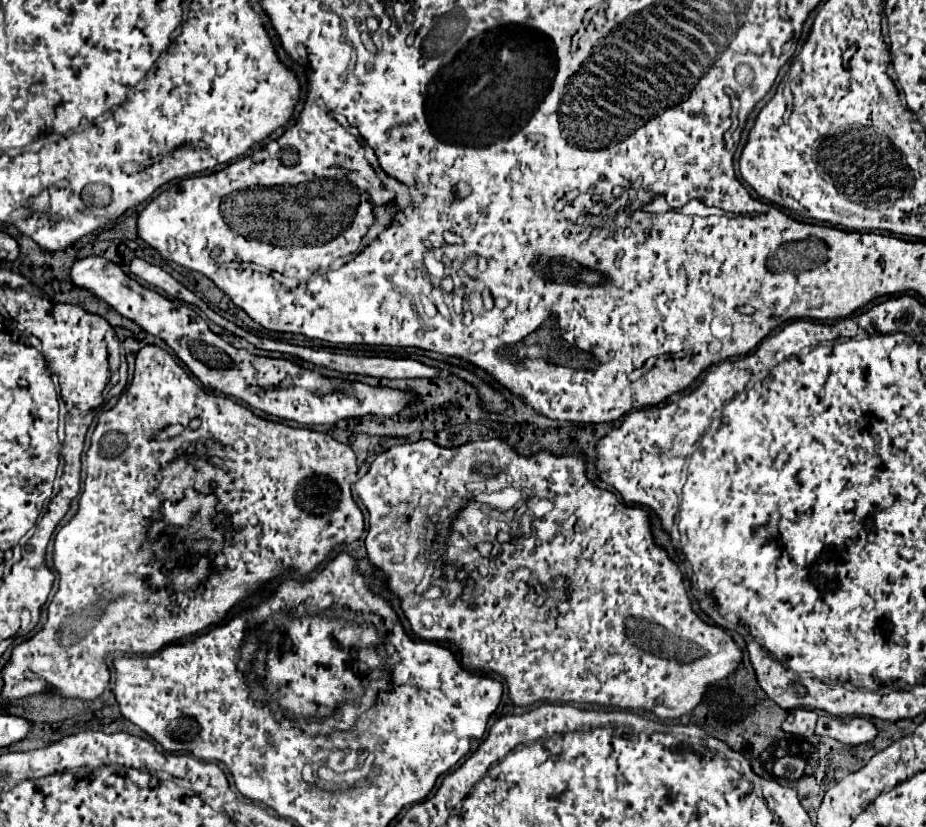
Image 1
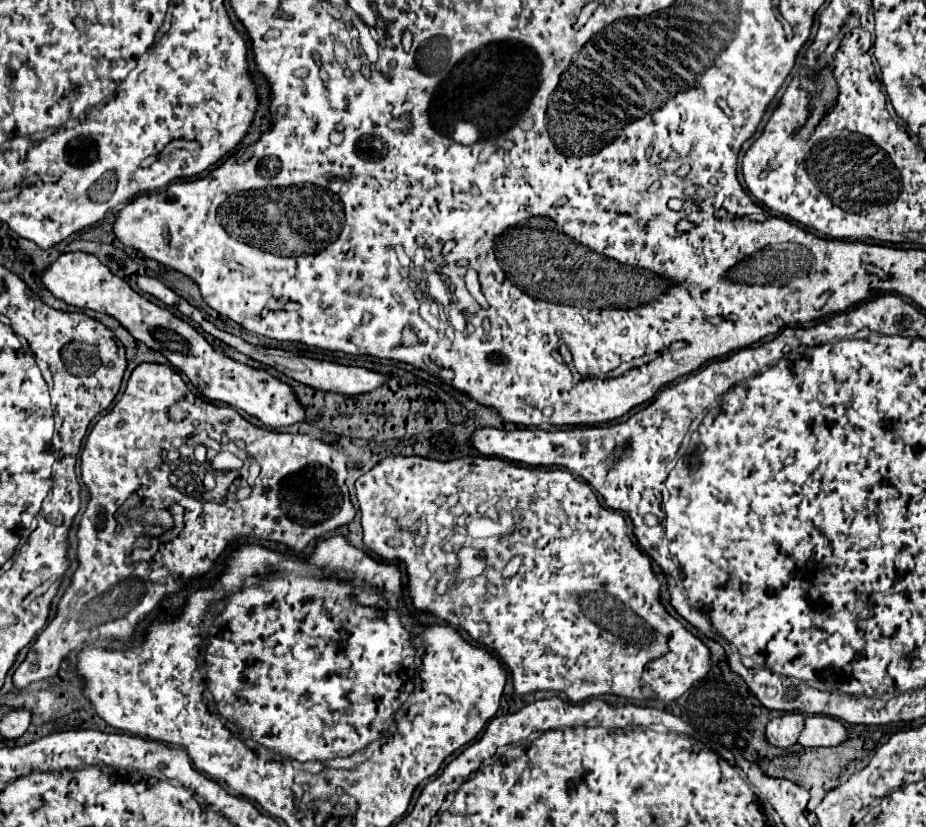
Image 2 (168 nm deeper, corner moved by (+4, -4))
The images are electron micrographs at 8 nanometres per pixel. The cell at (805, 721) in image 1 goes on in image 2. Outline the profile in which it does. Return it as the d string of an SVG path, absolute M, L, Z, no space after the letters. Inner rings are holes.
M790 712L790 714L774 718L766 726L766 738L770 744L786 748L798 742L802 730L804 730L804 716L798 712Z

